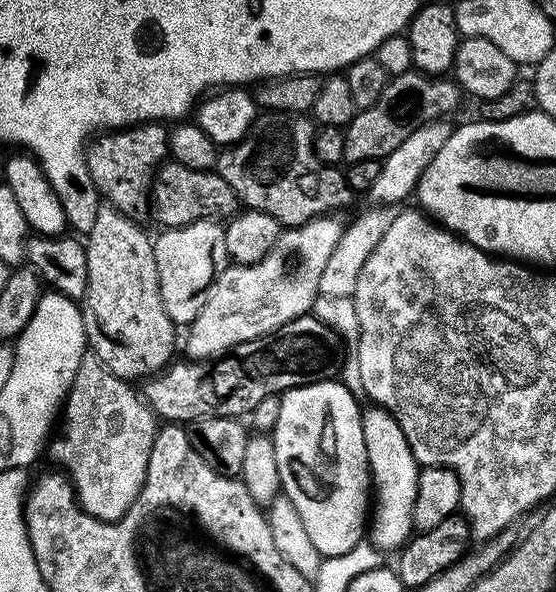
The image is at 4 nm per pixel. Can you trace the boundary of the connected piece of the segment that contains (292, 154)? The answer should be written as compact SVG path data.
M263 112L256 117L251 131L230 148L219 151L215 170L233 188L236 198L246 209L260 210L273 216L280 227L304 226L314 218L322 218L328 212L339 212L350 204L353 191L347 183L346 173L339 166L326 166L320 162L315 151L315 132L317 126L307 114L281 114Z

